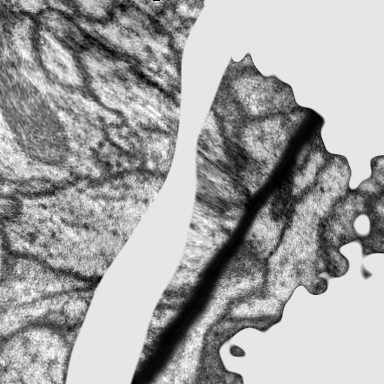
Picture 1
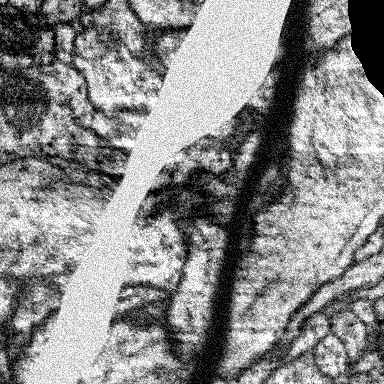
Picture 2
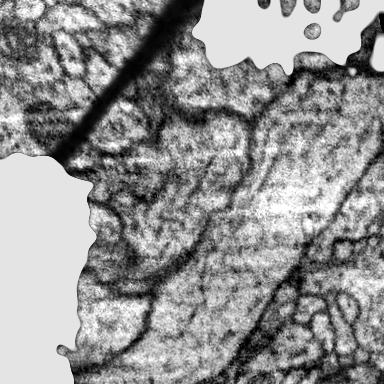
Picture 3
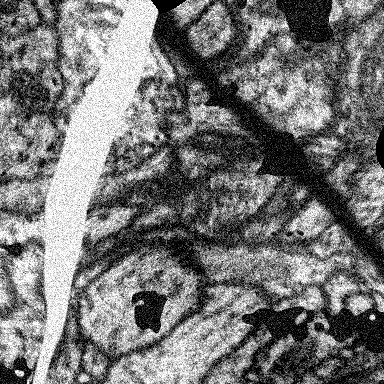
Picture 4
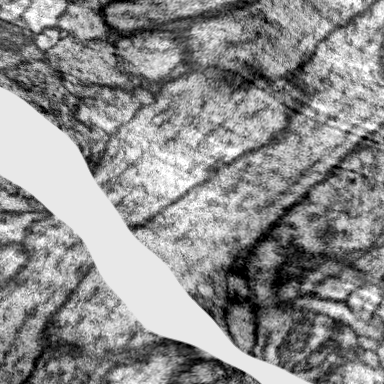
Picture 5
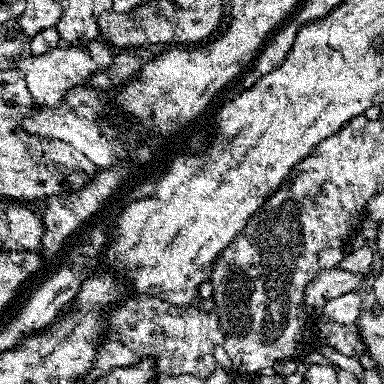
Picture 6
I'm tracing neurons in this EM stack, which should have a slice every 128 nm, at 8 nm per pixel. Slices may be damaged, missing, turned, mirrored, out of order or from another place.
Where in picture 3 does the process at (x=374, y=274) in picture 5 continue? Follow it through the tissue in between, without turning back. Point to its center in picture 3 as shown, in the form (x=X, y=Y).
(x=307, y=305)

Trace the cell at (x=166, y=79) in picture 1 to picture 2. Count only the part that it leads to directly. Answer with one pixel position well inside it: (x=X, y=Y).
(x=117, y=16)

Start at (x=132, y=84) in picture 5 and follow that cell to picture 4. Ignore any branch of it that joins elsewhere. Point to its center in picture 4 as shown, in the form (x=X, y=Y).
(x=96, y=40)

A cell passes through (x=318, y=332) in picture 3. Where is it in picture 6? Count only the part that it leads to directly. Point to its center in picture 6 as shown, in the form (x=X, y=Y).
(x=344, y=309)

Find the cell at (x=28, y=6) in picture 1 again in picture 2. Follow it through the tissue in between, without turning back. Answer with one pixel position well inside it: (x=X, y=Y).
(x=56, y=10)

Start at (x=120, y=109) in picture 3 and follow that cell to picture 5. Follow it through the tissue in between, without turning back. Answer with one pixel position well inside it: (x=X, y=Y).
(x=111, y=106)

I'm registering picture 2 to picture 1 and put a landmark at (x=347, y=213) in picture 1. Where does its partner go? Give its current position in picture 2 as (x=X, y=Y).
(x=375, y=232)

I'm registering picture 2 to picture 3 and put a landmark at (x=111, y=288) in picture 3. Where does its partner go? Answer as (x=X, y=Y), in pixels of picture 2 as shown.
(x=184, y=311)

